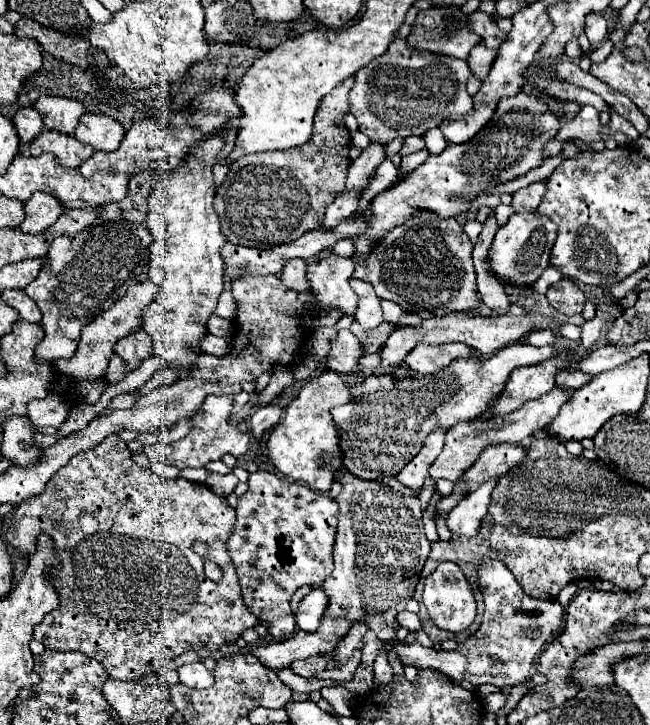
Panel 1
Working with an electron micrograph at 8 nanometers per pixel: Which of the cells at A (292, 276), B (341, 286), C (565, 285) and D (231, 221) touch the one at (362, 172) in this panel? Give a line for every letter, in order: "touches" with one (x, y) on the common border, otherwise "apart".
A: apart
B: apart
C: apart
D: touches (345, 175)

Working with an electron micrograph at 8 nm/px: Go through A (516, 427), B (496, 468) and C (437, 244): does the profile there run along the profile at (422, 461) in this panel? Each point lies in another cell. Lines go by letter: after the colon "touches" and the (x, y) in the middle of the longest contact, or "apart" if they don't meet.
A: touches (438, 455)
B: apart
C: apart

